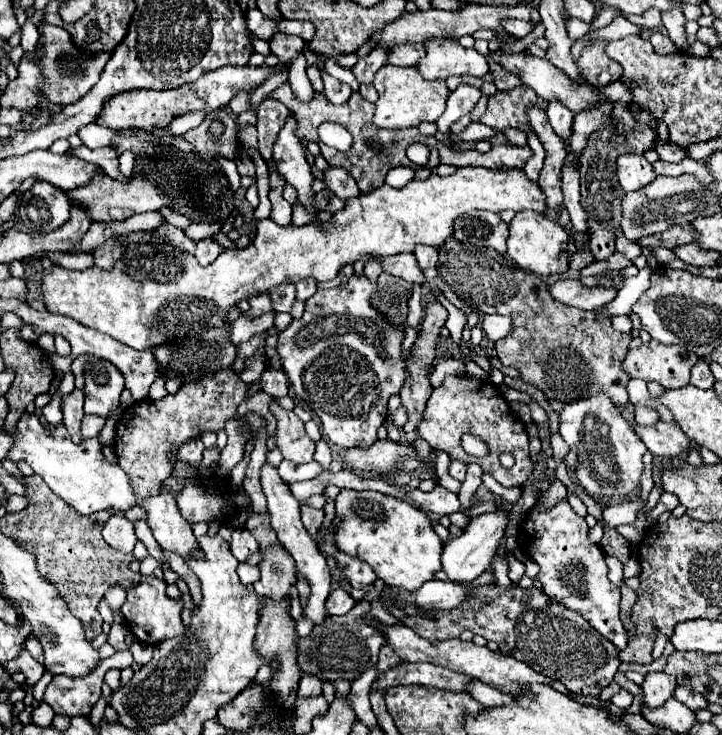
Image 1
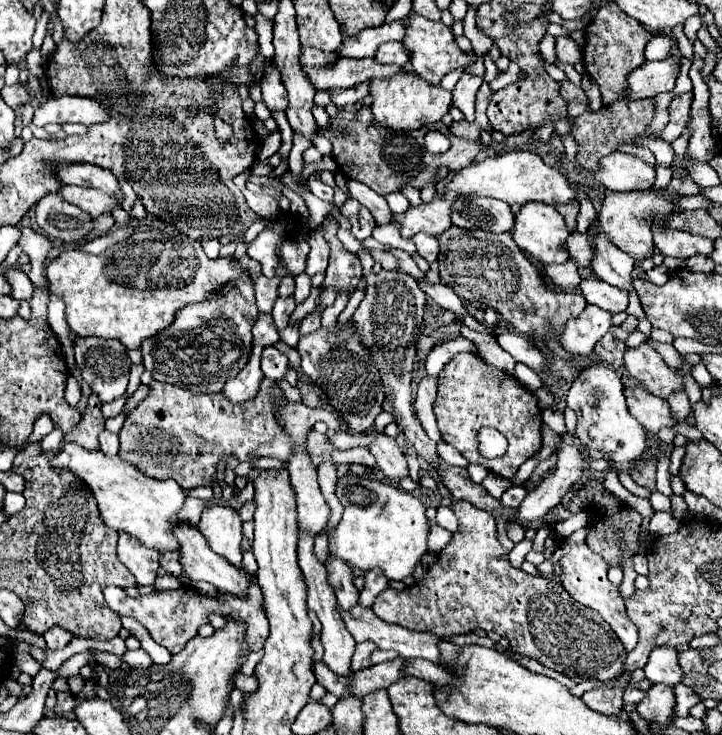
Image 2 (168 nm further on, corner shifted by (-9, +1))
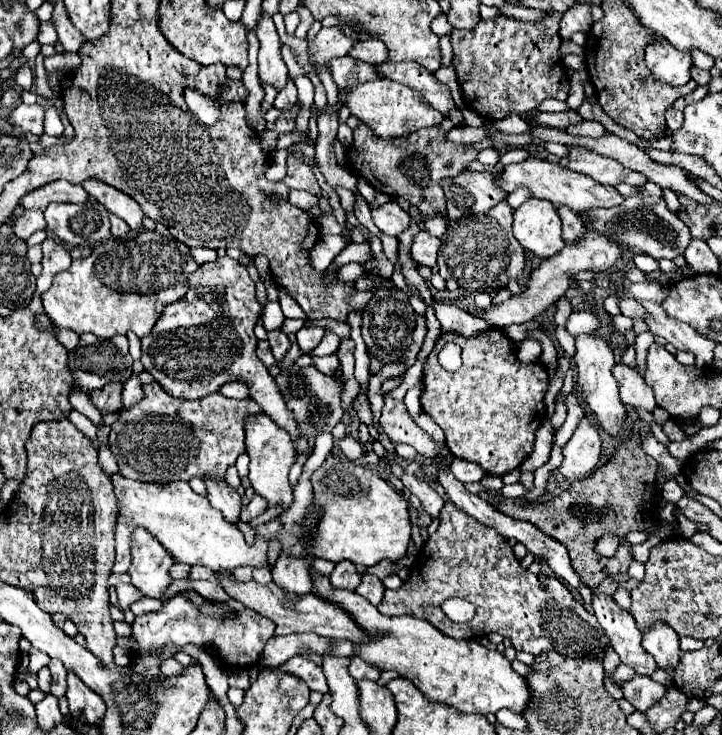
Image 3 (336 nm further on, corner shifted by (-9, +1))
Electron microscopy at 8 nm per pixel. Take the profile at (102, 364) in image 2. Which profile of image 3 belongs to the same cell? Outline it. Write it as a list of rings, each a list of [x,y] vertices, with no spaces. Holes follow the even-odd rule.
[[[82,334],[80,344],[68,352],[68,366],[76,380],[76,384],[84,392],[92,392],[96,388],[106,386],[108,382],[124,382],[132,374],[132,356],[128,354],[128,338],[126,336],[114,336],[110,340],[98,338],[94,334]]]

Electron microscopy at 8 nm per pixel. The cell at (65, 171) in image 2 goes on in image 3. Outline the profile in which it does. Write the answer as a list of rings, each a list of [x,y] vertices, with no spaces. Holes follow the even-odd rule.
[[[92,178],[86,180],[82,186],[86,188],[86,192],[90,196],[94,196],[98,202],[102,202],[112,214],[120,216],[132,230],[142,226],[140,222],[142,222],[144,214],[140,212],[138,203],[127,194],[124,194],[122,190],[118,190],[114,186],[106,186],[104,182],[98,182],[98,180],[92,180]]]

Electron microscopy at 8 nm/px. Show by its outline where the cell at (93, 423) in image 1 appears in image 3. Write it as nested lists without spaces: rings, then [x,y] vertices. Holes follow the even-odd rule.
[[[132,376],[122,386],[122,408],[134,406],[142,398],[142,382],[138,376]]]

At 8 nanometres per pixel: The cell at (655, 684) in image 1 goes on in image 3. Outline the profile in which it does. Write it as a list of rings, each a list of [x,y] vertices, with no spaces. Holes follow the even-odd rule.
[[[656,624],[656,630],[650,630],[642,636],[642,648],[654,656],[658,668],[662,670],[672,670],[680,662],[680,640],[678,634],[666,626],[666,624]]]

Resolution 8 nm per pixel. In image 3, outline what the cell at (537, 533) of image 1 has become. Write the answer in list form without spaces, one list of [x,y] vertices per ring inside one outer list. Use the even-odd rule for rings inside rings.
[[[592,592],[592,610],[600,626],[606,630],[610,644],[618,652],[620,660],[634,668],[636,674],[650,676],[656,670],[656,662],[650,658],[650,654],[646,654],[646,650],[642,650],[642,634],[636,628],[632,614],[620,608],[614,598],[604,592]]]

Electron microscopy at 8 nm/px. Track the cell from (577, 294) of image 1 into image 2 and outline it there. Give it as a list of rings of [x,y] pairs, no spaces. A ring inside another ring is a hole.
[[[588,278],[582,280],[580,284],[582,296],[586,298],[588,304],[596,304],[602,310],[608,312],[624,312],[628,308],[628,294],[624,290],[616,290],[614,286],[598,280],[598,278]]]

